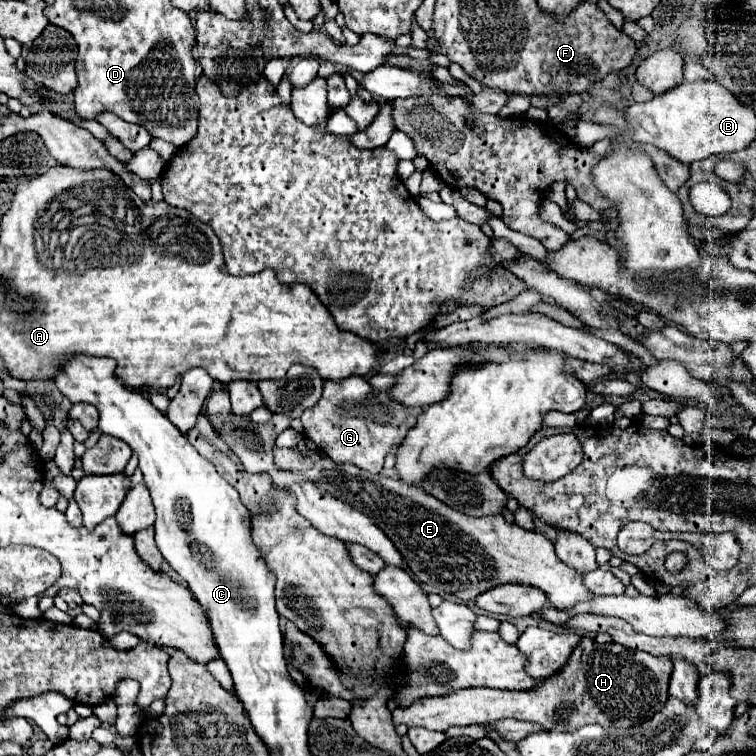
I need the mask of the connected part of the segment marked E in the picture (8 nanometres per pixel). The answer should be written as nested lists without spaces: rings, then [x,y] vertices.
[[[273,444],[273,458],[279,470],[299,474],[327,490],[327,494],[367,514],[403,554],[409,570],[423,584],[425,592],[453,594],[467,602],[489,588],[515,582],[539,586],[555,608],[569,608],[591,596],[583,586],[583,574],[563,564],[545,536],[511,524],[501,514],[483,518],[467,516],[439,502],[419,486],[359,470],[359,466],[351,466],[351,462],[331,462],[331,458],[319,452],[303,458],[295,448],[279,448]]]

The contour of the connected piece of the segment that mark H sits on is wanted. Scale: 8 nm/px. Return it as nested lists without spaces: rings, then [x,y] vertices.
[[[583,636],[567,664],[531,690],[509,692],[495,688],[467,688],[441,698],[423,698],[409,708],[397,708],[393,712],[393,724],[425,726],[429,730],[445,732],[449,726],[487,724],[501,718],[515,718],[535,722],[543,730],[555,732],[573,732],[585,724],[631,728],[643,724],[665,706],[669,698],[667,686],[671,670],[673,664],[669,658],[627,650],[615,642],[599,644],[593,638]]]

